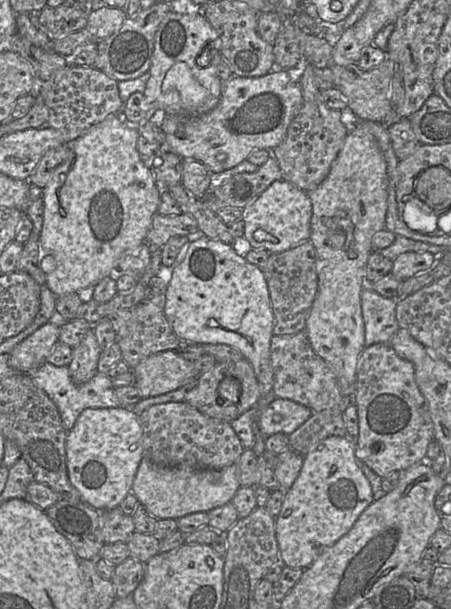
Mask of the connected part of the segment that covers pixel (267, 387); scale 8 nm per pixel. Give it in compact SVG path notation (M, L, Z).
M202 237L189 243L184 259L172 268L172 277L164 292L164 314L175 335L183 342L224 344L238 349L253 367L260 399L254 407L266 407L275 398L274 372L271 366L270 345L274 315L268 285L262 270L245 260L231 244Z

